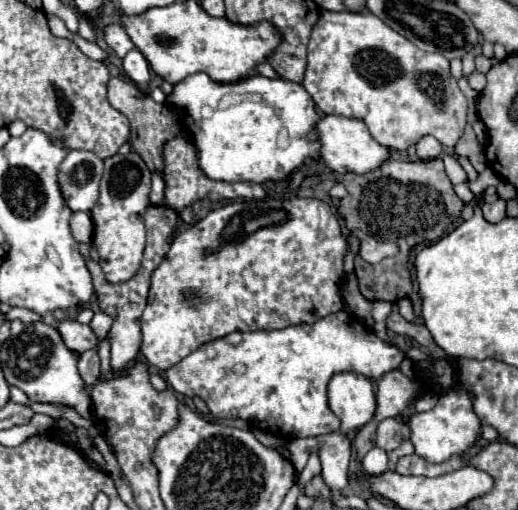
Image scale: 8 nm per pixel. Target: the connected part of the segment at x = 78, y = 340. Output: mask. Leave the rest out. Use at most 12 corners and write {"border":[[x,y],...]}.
{"border":[[67,319],[57,323],[63,343],[75,353],[97,349],[89,325]]}

